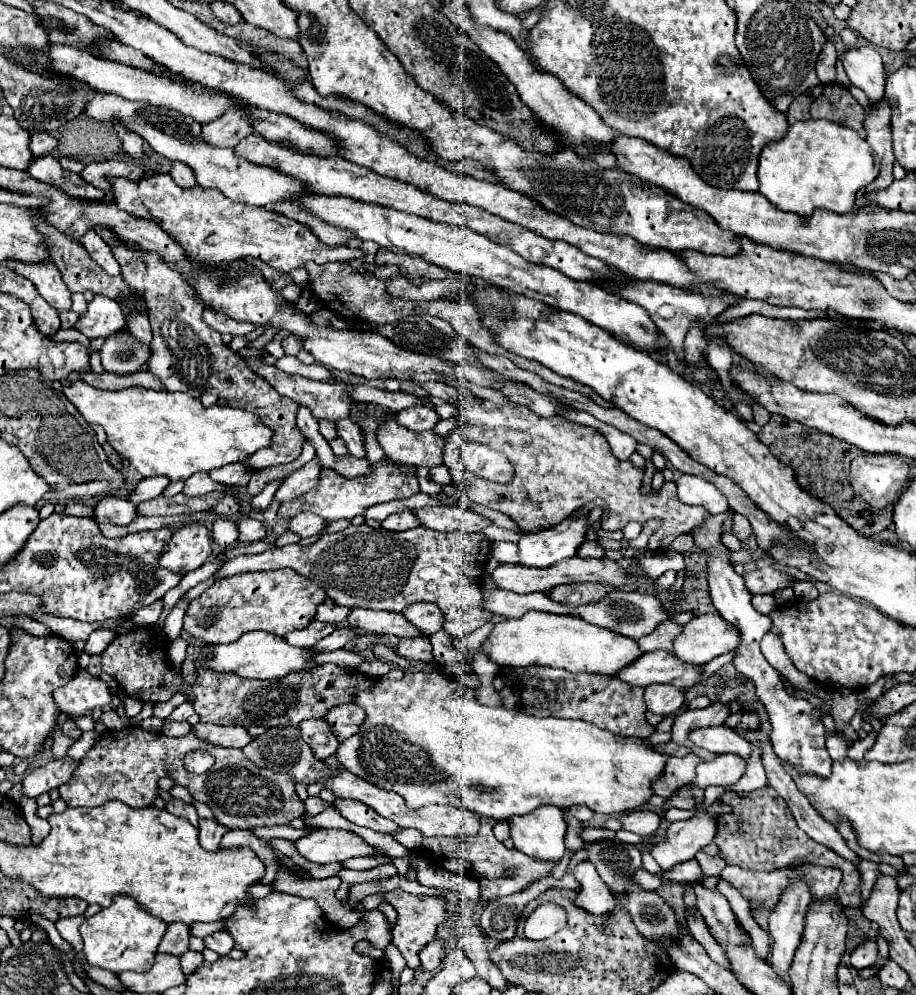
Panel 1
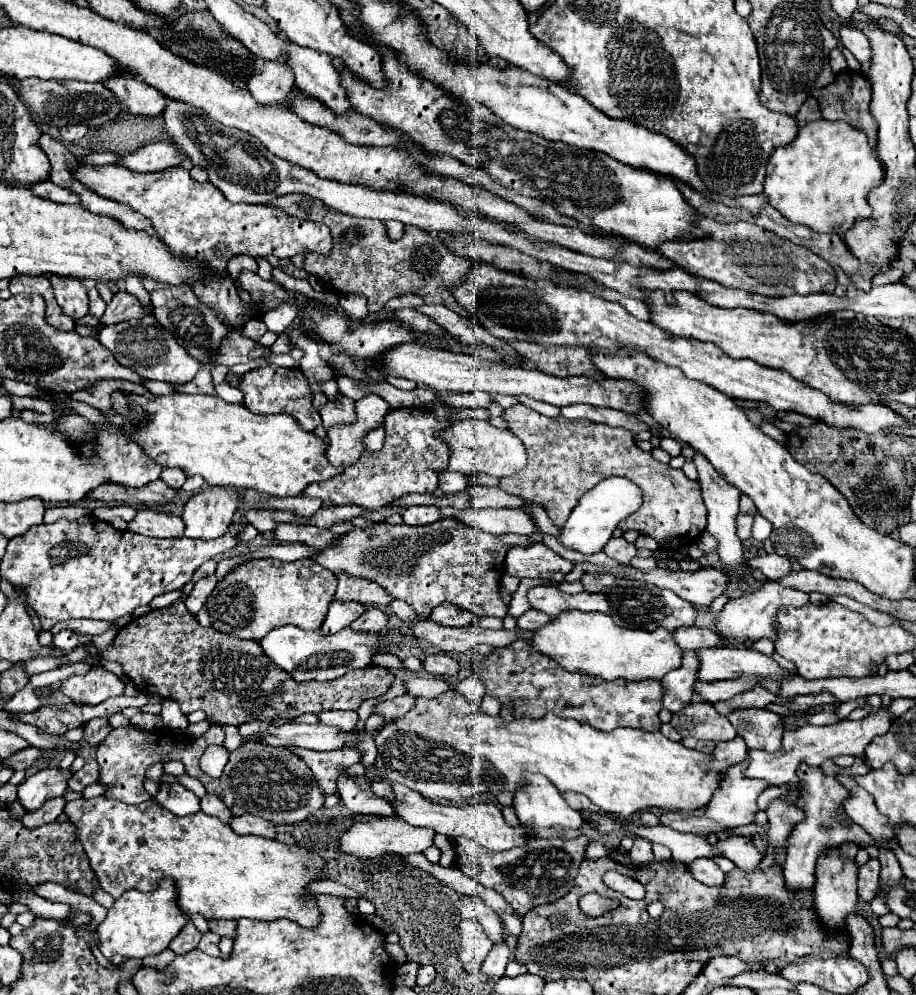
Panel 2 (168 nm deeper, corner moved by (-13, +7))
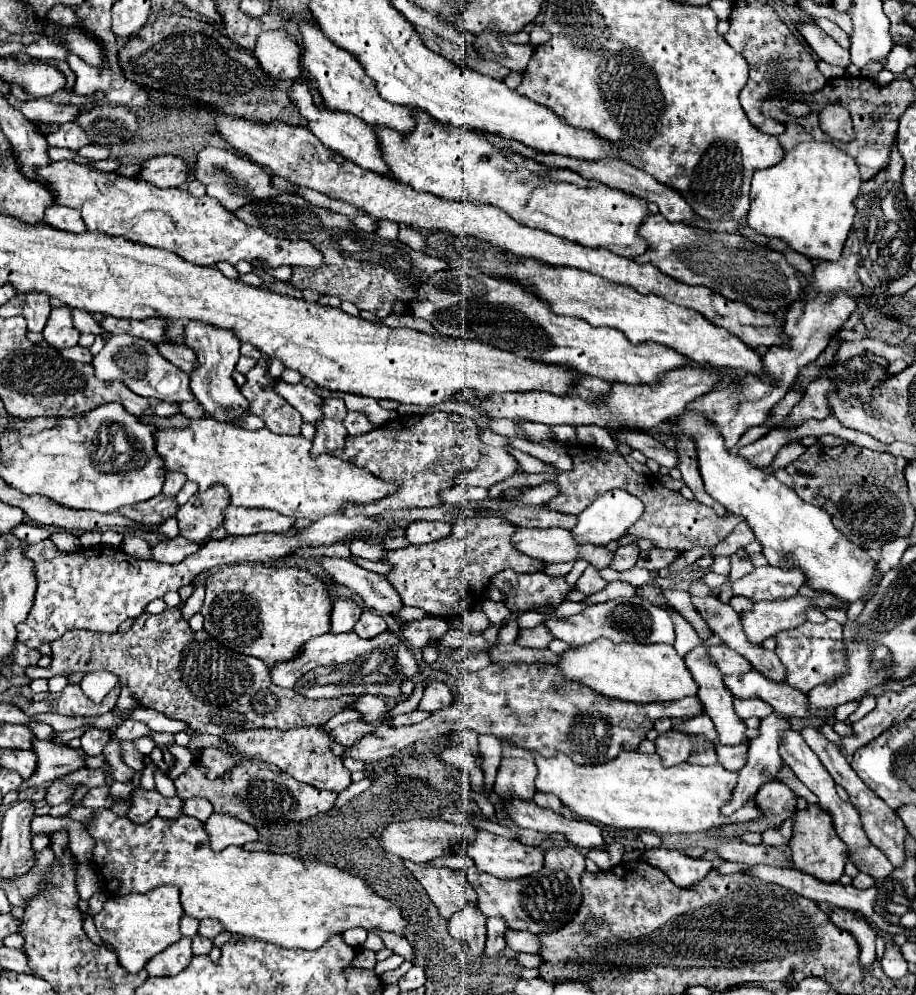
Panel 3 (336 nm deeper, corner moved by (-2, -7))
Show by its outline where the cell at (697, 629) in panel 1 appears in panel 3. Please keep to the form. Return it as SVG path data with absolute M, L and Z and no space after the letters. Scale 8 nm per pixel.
M800 595L778 599L778 601L756 601L750 611L740 613L740 623L752 645L760 645L774 633L784 629L794 629L806 621L804 609L814 605L818 609L828 609L830 603L838 603L832 595L822 595L816 599L806 599Z

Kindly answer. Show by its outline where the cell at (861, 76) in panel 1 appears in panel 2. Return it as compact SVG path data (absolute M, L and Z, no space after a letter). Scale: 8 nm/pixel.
M841 27L839 29L839 39L841 39L843 47L849 49L857 57L859 63L865 63L865 61L871 59L869 39L861 31L857 31L853 27Z

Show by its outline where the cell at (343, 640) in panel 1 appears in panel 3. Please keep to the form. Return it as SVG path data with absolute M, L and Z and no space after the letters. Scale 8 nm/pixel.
M366 611L360 617L360 621L354 625L354 633L362 639L372 639L384 631L386 631L386 619L378 613L372 613L372 611Z

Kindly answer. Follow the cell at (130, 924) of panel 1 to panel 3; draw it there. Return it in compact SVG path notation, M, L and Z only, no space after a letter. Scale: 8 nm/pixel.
M162 885L144 895L130 893L124 897L114 897L104 903L104 909L94 917L98 935L104 939L104 945L118 955L118 963L128 973L138 973L144 965L168 945L176 943L180 933L182 907L178 903L178 889L174 885Z

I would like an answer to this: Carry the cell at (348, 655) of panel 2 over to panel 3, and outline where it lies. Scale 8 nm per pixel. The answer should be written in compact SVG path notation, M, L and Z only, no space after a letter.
M384 631L374 639L356 639L356 635L320 635L306 641L290 661L280 661L270 667L270 679L278 687L294 689L308 699L340 697L340 695L386 695L398 697L400 683L418 673L418 665L410 649L398 639Z

